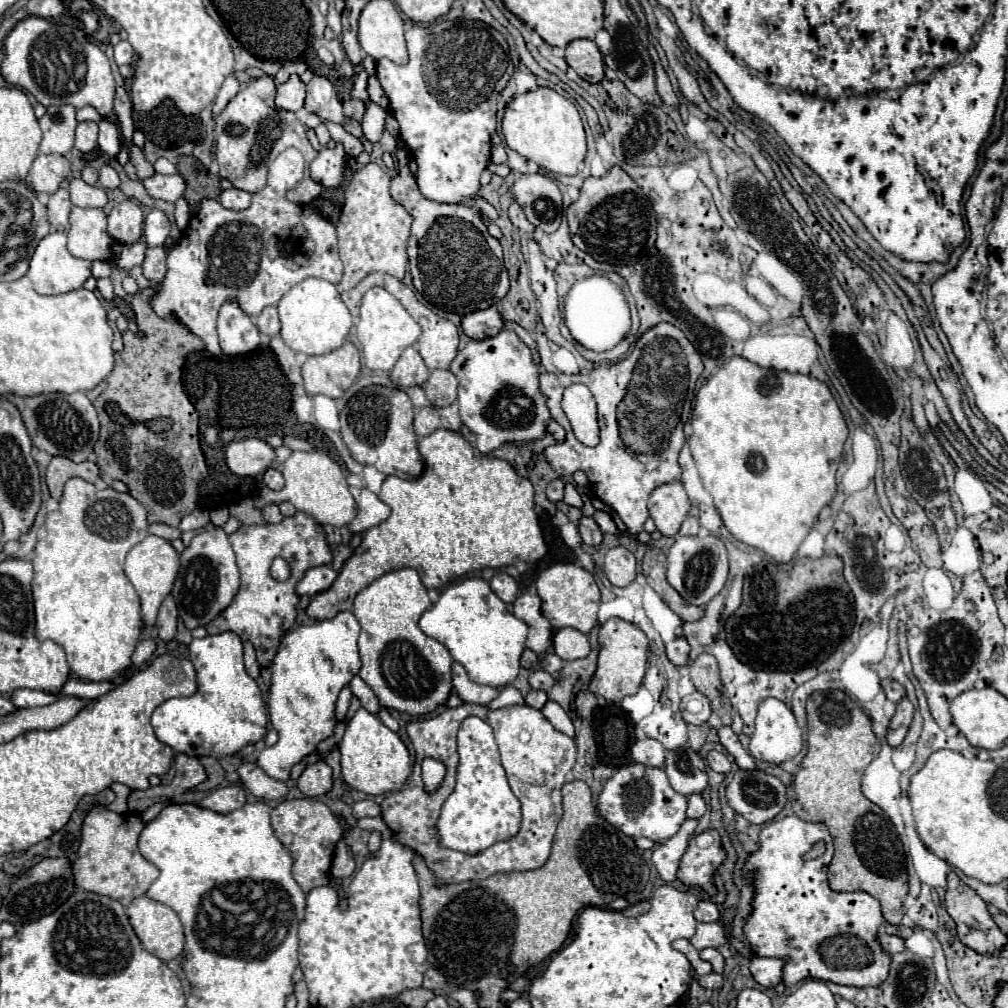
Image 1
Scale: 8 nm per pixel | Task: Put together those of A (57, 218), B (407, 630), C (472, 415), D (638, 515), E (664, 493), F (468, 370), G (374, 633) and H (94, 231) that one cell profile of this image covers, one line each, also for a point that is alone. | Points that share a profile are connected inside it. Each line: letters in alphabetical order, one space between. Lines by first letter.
A
B G
C F
D
E
H

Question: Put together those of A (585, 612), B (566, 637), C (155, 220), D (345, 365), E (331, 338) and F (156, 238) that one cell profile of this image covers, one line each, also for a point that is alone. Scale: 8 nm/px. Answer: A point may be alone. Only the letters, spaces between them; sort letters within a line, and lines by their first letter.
A
B
C F
D
E

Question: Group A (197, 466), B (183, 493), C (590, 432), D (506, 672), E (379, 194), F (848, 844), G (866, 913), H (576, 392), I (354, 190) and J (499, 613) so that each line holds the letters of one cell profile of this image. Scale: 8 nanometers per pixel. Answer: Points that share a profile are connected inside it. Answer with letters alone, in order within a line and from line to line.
A B
C H
D J
E I
F
G

